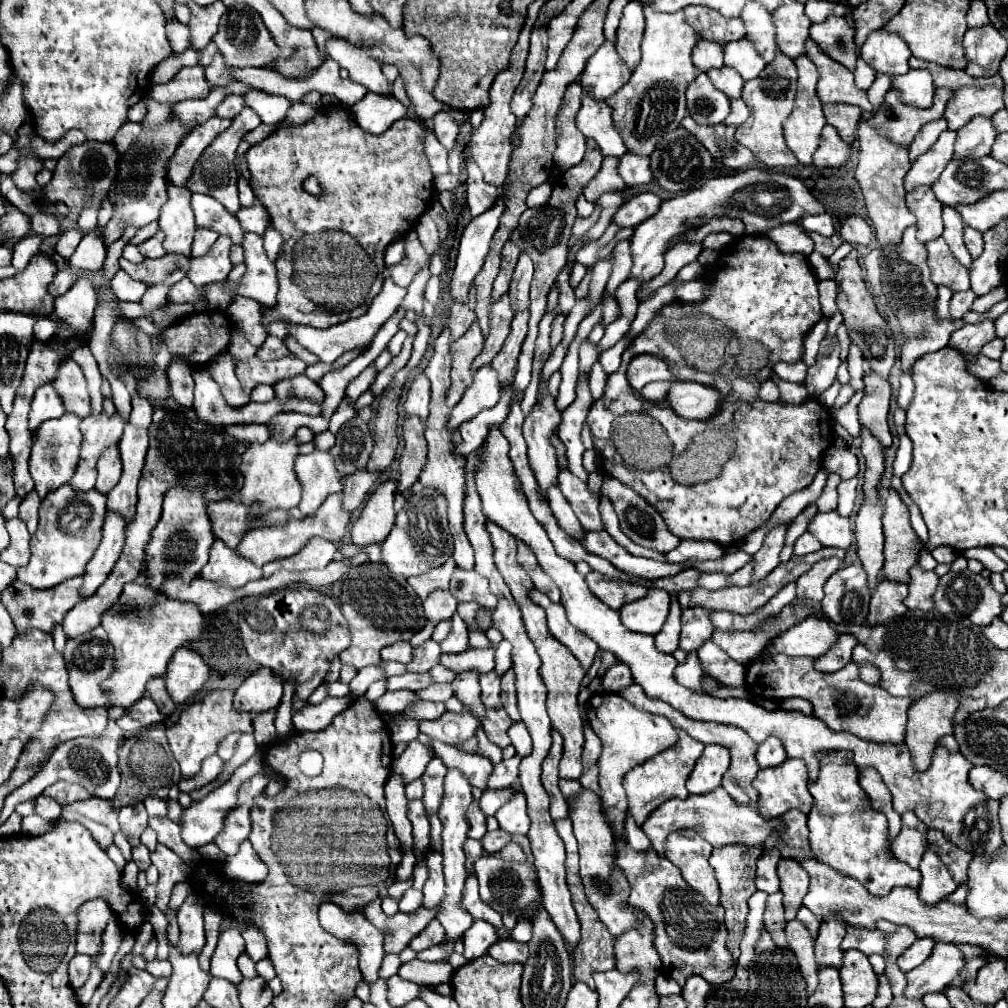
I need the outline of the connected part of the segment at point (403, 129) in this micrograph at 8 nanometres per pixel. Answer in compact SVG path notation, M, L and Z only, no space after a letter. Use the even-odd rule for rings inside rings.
M325 106L305 124L281 122L273 134L247 150L245 160L251 172L249 184L259 202L267 208L271 226L281 232L285 240L281 254L275 260L279 276L277 306L273 310L267 310L261 320L269 334L285 338L289 334L289 324L329 328L333 324L357 318L367 312L373 298L381 292L385 280L383 254L387 244L413 230L417 220L429 208L429 200L433 194L433 174L425 156L425 136L427 130L423 122L415 118L401 118L393 122L393 126L385 130L385 134L373 136L357 126L347 106ZM309 176L315 176L323 188L323 196L319 200L307 196L307 192L303 190L303 180ZM325 230L349 234L349 250L341 250L341 262L345 262L345 282L353 282L353 286L345 286L345 290L341 290L341 286L337 286L337 290L329 286L329 290L325 290L325 298L321 298L325 306L321 306L321 302L313 302L313 294L305 294L305 290L297 286L297 266L293 266L293 254L297 254L297 250L293 250L293 246L297 246L297 238L305 238L305 234L325 234Z

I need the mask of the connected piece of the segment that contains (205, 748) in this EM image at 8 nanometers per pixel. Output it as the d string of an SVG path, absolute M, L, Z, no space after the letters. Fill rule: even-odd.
M213 690L205 696L203 702L185 706L177 724L167 730L171 752L181 766L181 776L193 778L201 770L203 760L217 752L219 742L231 732L243 732L243 728L251 728L251 716L245 712L233 710L233 692L231 690Z

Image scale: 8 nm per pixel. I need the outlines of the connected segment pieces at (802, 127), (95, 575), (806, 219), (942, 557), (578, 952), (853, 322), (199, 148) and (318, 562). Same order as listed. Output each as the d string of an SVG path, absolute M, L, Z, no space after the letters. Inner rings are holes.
M807 56L797 58L795 62L797 72L799 72L799 86L797 86L797 98L795 98L795 108L789 114L789 118L785 120L783 132L785 132L785 142L789 146L789 150L797 156L797 160L805 166L811 164L811 158L819 146L821 140L821 130L825 126L825 116L821 110L821 100L817 96L817 80L819 80L819 72L813 66L813 62L809 62Z
M107 510L105 520L103 520L103 530L101 530L103 532L101 544L95 550L93 558L87 562L87 568L83 574L85 578L83 588L81 588L83 596L95 594L97 586L101 586L101 582L105 580L105 574L109 574L109 570L113 568L113 562L119 558L121 546L125 540L123 528L125 528L125 518L117 512Z
M827 212L823 214L805 214L801 220L799 220L799 226L805 230L805 232L819 232L823 236L831 236L835 234L835 226L833 226L833 220Z
M941 546L941 550L933 550L931 552L931 556L937 560L937 562L943 562L943 564L951 564L955 558L957 558L957 552L953 552L953 548L943 548Z
M563 818L563 820L555 820L555 828L561 836L561 840L565 842L565 850L567 850L567 860L565 860L565 866L567 866L567 886L569 886L569 892L571 892L571 898L573 898L573 908L577 912L577 918L579 918L579 924L581 924L581 940L575 948L571 948L571 960L573 960L573 978L577 982L583 982L587 984L589 988L593 988L593 972L607 972L611 968L615 968L615 950L613 950L613 936L609 934L609 930L605 928L605 924L599 920L597 912L593 910L593 906L587 902L585 898L585 892L583 892L583 884L581 884L581 878L579 878L579 854L577 854L577 840L573 836L573 828L571 828L571 820L569 818Z
M853 248L843 260L841 260L841 272L835 278L837 282L837 306L839 312L843 314L843 324L849 330L849 338L861 348L861 352L865 354L865 358L871 364L871 370L875 370L877 374L881 374L883 378L889 376L889 370L895 362L895 338L889 338L889 330L887 330L887 322L883 320L883 316L877 312L873 296L869 294L865 280L863 280L863 270L857 262L857 250Z
M211 118L205 124L193 128L189 134L185 134L185 138L181 140L181 144L177 146L173 158L167 164L167 178L173 184L185 186L191 178L193 166L199 160L199 156L203 154L203 150L215 140L217 134L227 130L231 122L225 122L221 118Z
M311 538L309 544L291 558L283 558L281 566L285 570L311 570L311 568L325 568L337 552L337 544L325 538Z

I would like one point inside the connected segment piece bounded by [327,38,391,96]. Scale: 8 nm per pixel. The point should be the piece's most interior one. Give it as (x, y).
(366, 71)

